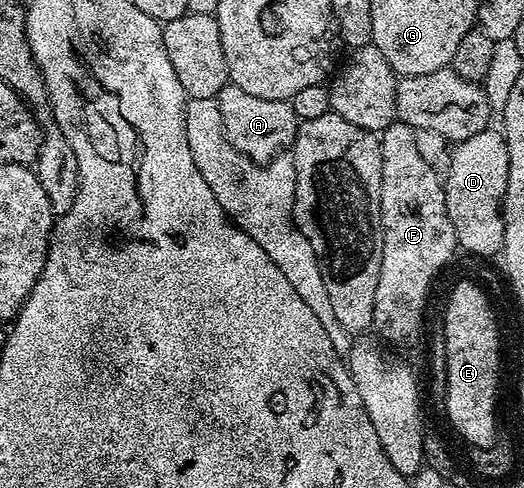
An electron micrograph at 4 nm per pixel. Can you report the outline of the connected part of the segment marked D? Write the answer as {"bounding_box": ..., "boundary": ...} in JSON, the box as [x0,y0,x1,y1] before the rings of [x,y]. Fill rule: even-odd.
{"bounding_box":[443,128,508,257],"boundary":[[[499,128],[479,129],[470,134],[465,141],[455,142],[452,158],[448,161],[448,177],[443,178],[446,211],[450,215],[450,223],[454,227],[457,246],[461,250],[473,253],[476,257],[492,257],[504,248],[504,191],[508,178],[508,145],[504,141],[503,132]]]}

